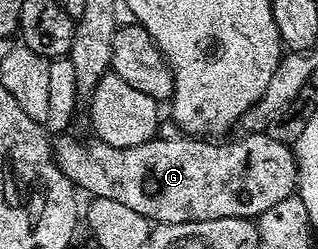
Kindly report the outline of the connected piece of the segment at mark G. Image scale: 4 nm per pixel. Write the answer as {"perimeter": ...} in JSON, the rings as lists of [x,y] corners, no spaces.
{"perimeter":[[[259,131],[253,137],[246,138],[245,141],[228,141],[225,145],[208,145],[212,143],[204,139],[180,139],[184,141],[160,140],[144,141],[141,145],[126,147],[125,149],[110,147],[105,141],[98,140],[93,140],[91,142],[92,145],[79,145],[76,141],[60,141],[57,145],[54,145],[55,167],[77,190],[85,189],[88,195],[92,197],[112,199],[114,203],[122,203],[122,207],[130,207],[130,211],[138,211],[138,215],[147,217],[149,222],[162,225],[177,225],[187,221],[217,221],[227,217],[256,219],[260,214],[267,211],[268,208],[274,207],[280,201],[293,196],[294,190],[297,188],[297,164],[293,156],[293,150],[285,142],[275,141],[268,137],[268,134],[264,131]]]}

